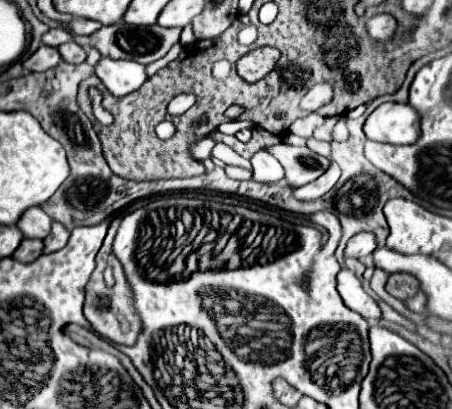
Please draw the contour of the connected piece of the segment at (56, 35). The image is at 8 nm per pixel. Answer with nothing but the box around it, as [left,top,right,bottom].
[43,28,71,48]

